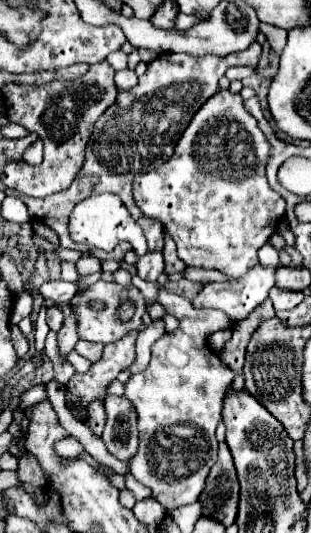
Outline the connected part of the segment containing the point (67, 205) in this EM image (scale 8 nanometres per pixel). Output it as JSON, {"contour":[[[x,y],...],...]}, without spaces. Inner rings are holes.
{"contour":[[[253,42],[249,48],[245,48],[237,54],[229,54],[225,58],[203,56],[201,60],[197,60],[197,58],[183,56],[183,54],[157,56],[147,66],[147,72],[139,78],[139,84],[133,86],[131,90],[119,92],[115,104],[95,122],[93,136],[87,144],[87,158],[85,158],[85,168],[81,170],[81,176],[77,176],[77,180],[65,192],[57,192],[53,196],[41,198],[41,200],[21,196],[21,200],[29,208],[29,214],[35,220],[41,220],[49,228],[53,228],[59,234],[63,248],[89,250],[91,256],[95,256],[99,260],[109,260],[109,258],[121,260],[131,250],[129,242],[121,242],[111,252],[103,252],[93,246],[75,244],[67,232],[69,216],[81,200],[89,198],[91,194],[111,192],[121,198],[121,202],[127,206],[127,210],[131,212],[135,222],[143,228],[143,232],[147,236],[149,252],[155,252],[155,250],[161,252],[163,244],[165,244],[161,224],[157,224],[155,220],[145,220],[145,216],[141,216],[141,210],[133,204],[133,194],[131,194],[131,182],[135,176],[133,172],[143,172],[145,168],[157,168],[159,164],[169,160],[169,156],[173,154],[173,148],[177,144],[177,138],[181,138],[181,134],[189,126],[195,112],[213,94],[217,94],[219,80],[223,78],[225,70],[229,66],[237,66],[237,64],[255,68],[259,64],[259,58],[261,58],[261,44],[257,44],[257,42]]]}

